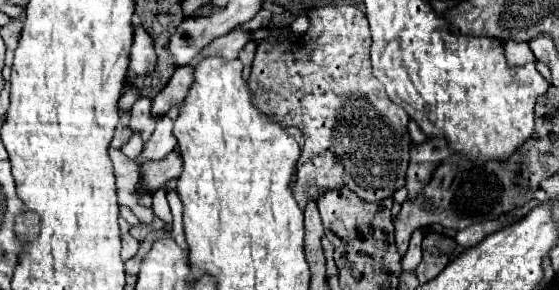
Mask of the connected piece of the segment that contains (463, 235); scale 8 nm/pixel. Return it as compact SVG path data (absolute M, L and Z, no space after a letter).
M475 224L475 226L471 226L471 228L459 230L457 236L455 236L455 240L457 240L459 246L463 246L463 248L471 248L471 246L479 244L485 236L487 236L487 234L483 232L483 226L481 226L481 224Z

